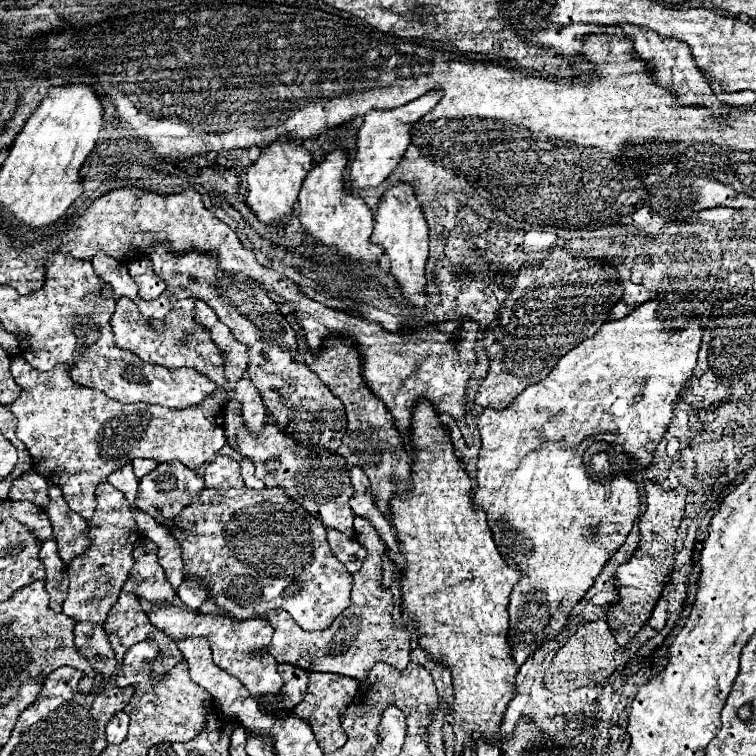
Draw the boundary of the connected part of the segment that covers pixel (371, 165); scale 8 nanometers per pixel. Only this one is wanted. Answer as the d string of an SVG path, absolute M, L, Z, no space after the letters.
M428 91L426 95L396 107L396 109L372 109L364 115L364 125L358 131L358 151L356 157L350 165L350 175L348 175L348 187L350 189L366 189L366 187L376 187L380 185L392 171L394 167L402 161L408 145L410 145L410 129L416 123L416 119L422 119L428 111L436 107L440 101L442 91Z

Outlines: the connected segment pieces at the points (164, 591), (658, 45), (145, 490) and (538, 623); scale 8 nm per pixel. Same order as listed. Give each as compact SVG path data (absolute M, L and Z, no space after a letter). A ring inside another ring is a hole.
M140 537L134 545L136 545L132 551L134 565L122 589L156 605L172 603L176 591L168 583L164 569L158 563L156 545L148 537Z
M629 23L623 24L622 29L625 35L632 37L634 49L641 59L648 59L648 63L652 63L656 67L656 69L652 69L652 75L656 75L658 85L676 93L681 99L684 99L686 105L704 105L704 107L720 113L724 103L718 101L708 81L700 73L700 69L696 67L694 55L686 43L680 43L676 39L666 39L666 37L662 37L650 29Z
M170 461L170 463L158 463L158 467L144 475L140 479L140 487L138 487L138 495L134 505L142 511L152 515L160 525L166 521L176 519L184 507L188 507L204 489L204 479L196 475L196 471L184 467L180 461ZM160 509L160 511L158 511Z
M650 299L646 303L642 303L638 309L634 309L630 315L626 315L624 319L618 319L618 321L608 321L600 327L598 335L594 335L592 339L584 339L582 345L574 347L570 353L566 353L566 357L562 357L556 365L556 369L550 371L550 375L540 381L540 385L534 385L534 387L528 387L518 399L516 403L512 403L512 407L506 407L506 409L484 409L484 413L478 417L478 431L482 435L482 447L480 437L480 455L478 455L478 471L476 471L476 479L478 479L478 489L472 486L472 501L474 495L474 503L484 507L484 511L488 513L488 521L504 521L506 523L506 541L502 541L502 545L498 545L500 549L504 549L504 559L508 561L508 565L512 565L512 569L518 569L522 573L522 579L524 577L532 577L532 583L530 583L530 599L514 599L512 601L512 615L510 615L510 645L514 649L514 661L516 665L520 667L542 643L550 641L554 635L558 635L562 631L562 627L566 625L566 619L572 611L572 607L584 597L584 593L592 587L594 579L600 575L602 567L606 565L606 561L622 547L622 541L626 539L626 535L630 533L634 521L638 519L638 513L640 513L640 489L638 489L638 483L634 479L630 479L628 473L614 473L612 477L606 479L600 479L598 475L592 473L592 479L590 479L590 473L584 465L584 451L590 447L590 443L596 443L596 441L606 441L610 445L620 445L624 455L628 455L636 465L640 465L642 469L646 469L650 463L652 463L652 457L654 457L654 449L656 445L662 441L672 417L674 417L674 409L676 409L676 403L680 401L680 393L688 387L688 381L692 379L692 371L696 367L696 361L698 361L698 351L702 347L702 339L704 339L704 327L700 321L686 321L682 323L676 331L670 329L662 319L660 319L660 299Z

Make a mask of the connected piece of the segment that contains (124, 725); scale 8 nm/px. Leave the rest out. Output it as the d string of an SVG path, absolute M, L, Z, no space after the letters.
M124 711L114 713L114 717L108 721L106 725L106 739L108 743L122 743L122 739L126 737L128 731L128 715Z

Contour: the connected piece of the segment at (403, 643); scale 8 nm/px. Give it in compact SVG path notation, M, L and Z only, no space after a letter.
M354 519L356 539L368 549L368 557L360 571L354 573L352 605L334 619L334 623L324 631L304 631L300 625L286 615L286 611L268 611L268 623L274 627L274 639L268 653L278 663L290 663L304 671L328 671L338 675L348 675L358 681L368 677L368 671L376 661L388 663L390 667L402 671L410 663L410 631L394 631L392 609L394 599L388 587L382 583L382 555L386 553L384 541L376 535L376 529L368 519Z

